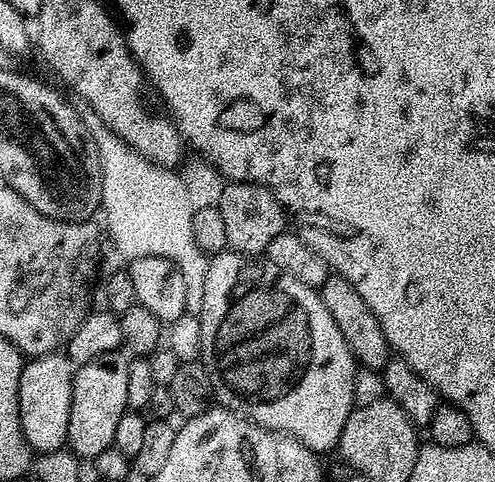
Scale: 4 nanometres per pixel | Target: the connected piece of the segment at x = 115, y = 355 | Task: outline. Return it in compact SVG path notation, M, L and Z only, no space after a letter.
M116 351L101 355L74 370L67 445L76 457L94 459L97 455L101 455L101 451L112 448L117 423L121 415L128 412L126 396L129 365L130 360L122 352Z

